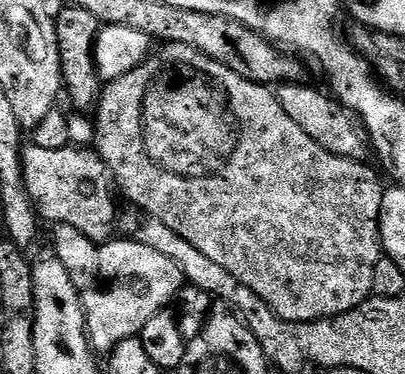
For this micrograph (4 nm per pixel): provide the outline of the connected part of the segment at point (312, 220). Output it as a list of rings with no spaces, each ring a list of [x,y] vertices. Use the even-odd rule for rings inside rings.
[[[166,44],[159,49],[161,52],[153,51],[147,60],[144,60],[137,68],[130,70],[130,74],[126,74],[117,80],[109,80],[103,85],[99,103],[94,108],[96,114],[96,144],[95,151],[99,152],[102,159],[106,162],[106,166],[112,172],[112,179],[119,191],[124,192],[141,208],[151,219],[162,222],[166,226],[170,226],[170,230],[174,230],[174,234],[182,234],[182,238],[186,238],[186,242],[190,242],[190,246],[206,254],[206,258],[210,258],[214,262],[218,262],[218,266],[223,266],[226,270],[230,270],[230,274],[234,274],[234,278],[238,278],[238,282],[242,282],[246,286],[250,286],[250,290],[254,290],[254,294],[258,294],[258,298],[262,298],[274,310],[274,314],[278,314],[283,320],[290,322],[310,322],[311,320],[330,320],[334,316],[341,316],[350,310],[354,310],[358,305],[363,304],[365,300],[373,295],[372,283],[374,282],[374,266],[382,259],[382,245],[380,243],[380,211],[382,210],[382,198],[386,191],[386,184],[380,181],[381,173],[368,165],[368,162],[359,160],[351,160],[345,156],[335,156],[332,152],[327,152],[322,146],[318,146],[318,142],[314,142],[314,138],[310,138],[310,134],[306,134],[306,130],[302,130],[302,126],[298,126],[298,122],[294,122],[294,118],[290,118],[290,114],[286,114],[286,110],[282,110],[282,106],[278,106],[278,98],[275,91],[271,87],[256,84],[253,80],[246,80],[240,74],[234,74],[234,70],[230,70],[226,66],[222,66],[222,62],[214,62],[206,54],[202,54],[198,50],[194,50],[190,46],[182,46],[181,44]],[[216,88],[226,88],[232,94],[232,102],[234,102],[234,110],[238,112],[238,116],[242,118],[242,134],[244,134],[244,142],[242,146],[246,146],[238,160],[236,166],[232,170],[226,172],[224,178],[216,178],[216,180],[182,180],[182,178],[174,178],[174,176],[166,176],[162,170],[158,172],[156,164],[146,156],[144,152],[144,144],[142,144],[142,136],[140,136],[140,106],[138,106],[138,96],[146,96],[146,90],[152,90],[150,96],[154,94],[168,94],[168,106],[174,104],[174,98],[180,98],[180,104],[184,104],[186,98],[190,98],[190,108],[204,104],[204,100],[208,100],[210,90]]]

